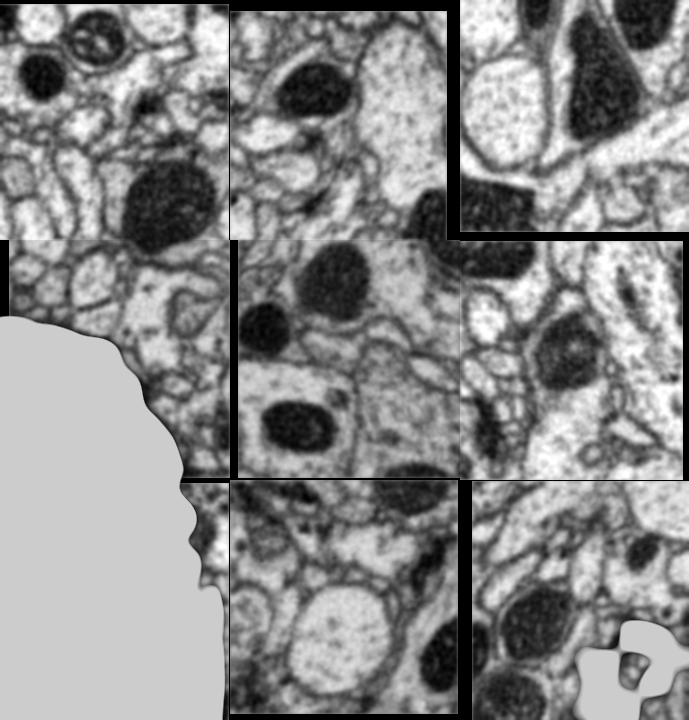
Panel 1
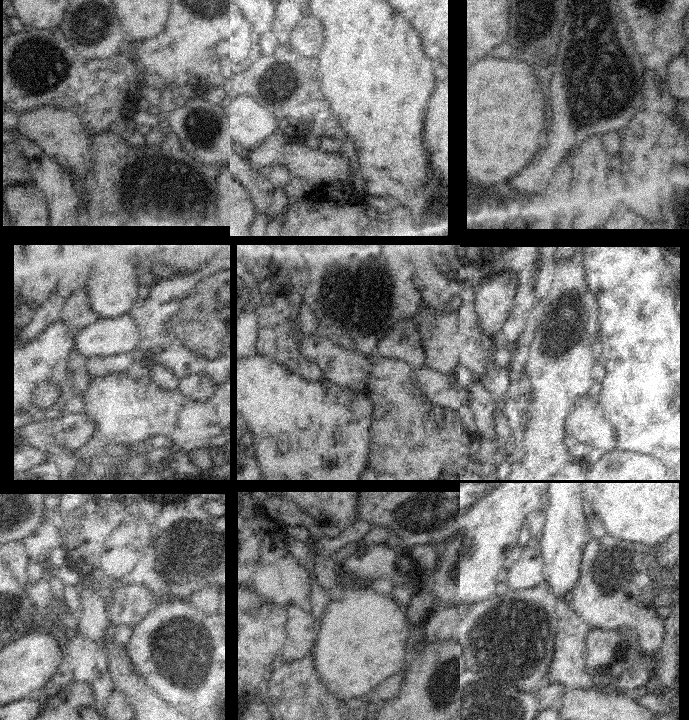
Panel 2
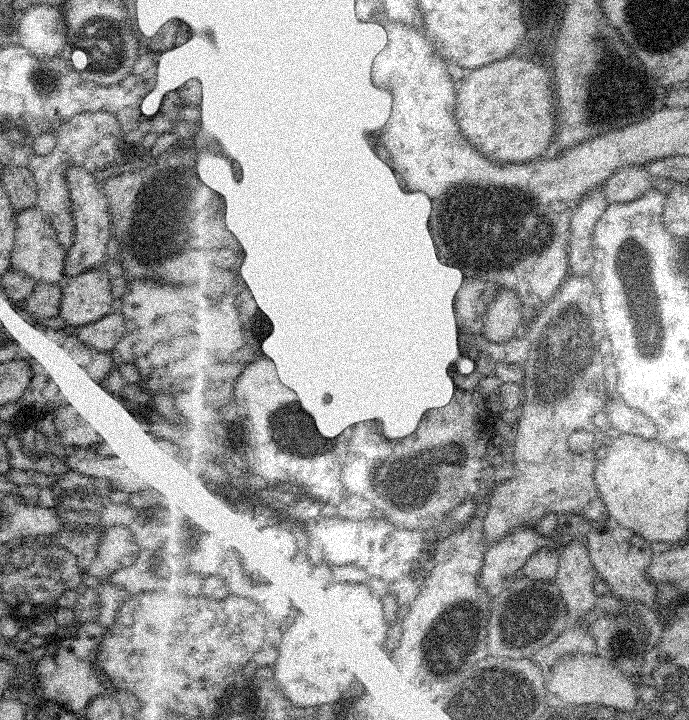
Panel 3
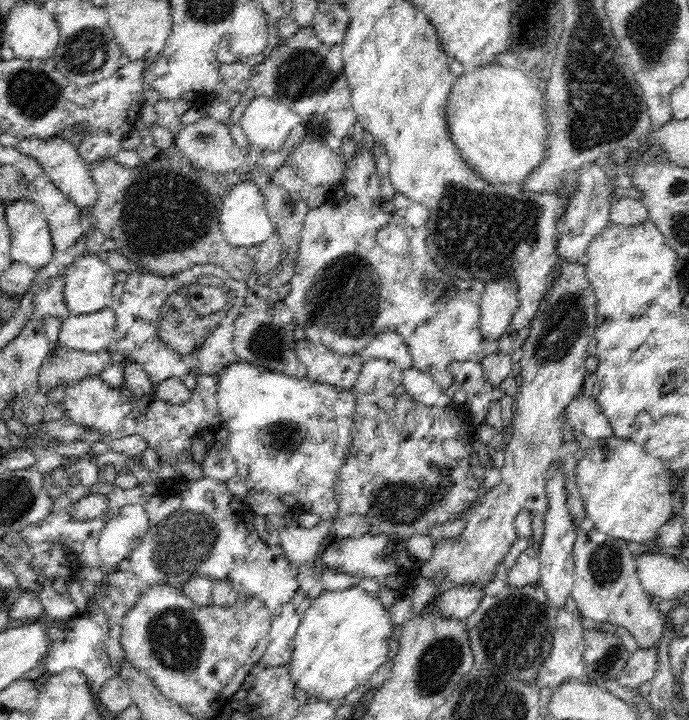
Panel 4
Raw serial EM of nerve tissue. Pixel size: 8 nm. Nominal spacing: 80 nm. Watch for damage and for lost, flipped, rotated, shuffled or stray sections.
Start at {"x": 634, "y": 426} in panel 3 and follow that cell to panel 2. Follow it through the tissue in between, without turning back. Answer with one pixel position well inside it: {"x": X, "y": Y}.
{"x": 588, "y": 422}

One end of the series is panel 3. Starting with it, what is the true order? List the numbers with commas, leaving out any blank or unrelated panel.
3, 1, 4, 2

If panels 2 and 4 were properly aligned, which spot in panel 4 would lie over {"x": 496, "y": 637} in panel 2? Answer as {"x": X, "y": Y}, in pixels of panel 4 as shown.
{"x": 501, "y": 632}

